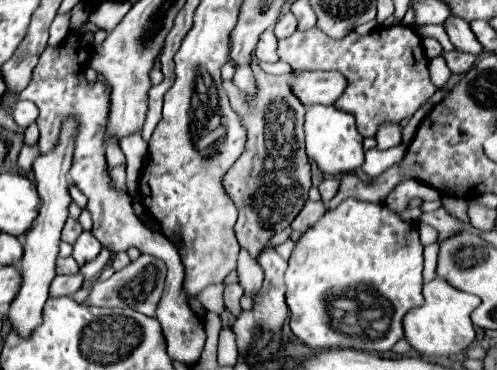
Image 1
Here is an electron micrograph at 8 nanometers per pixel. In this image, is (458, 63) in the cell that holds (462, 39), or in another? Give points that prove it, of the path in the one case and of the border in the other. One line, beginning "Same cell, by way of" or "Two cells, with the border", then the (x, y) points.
Two cells, with the border (456, 49), (460, 50), (461, 52), (468, 52), (469, 54), (478, 57)

